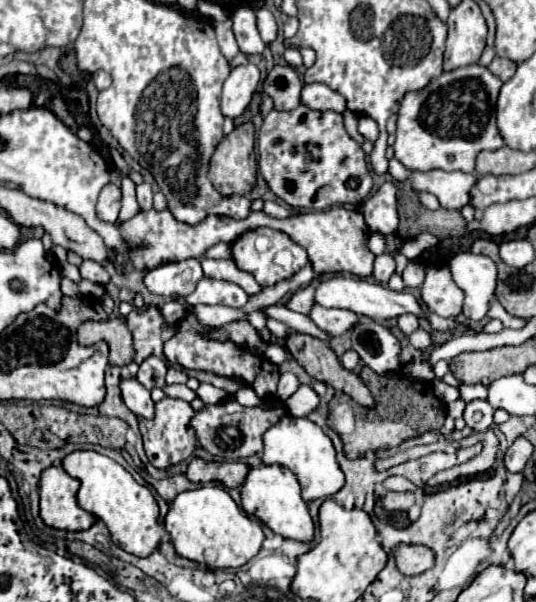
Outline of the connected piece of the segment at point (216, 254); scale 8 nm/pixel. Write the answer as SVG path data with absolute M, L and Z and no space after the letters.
M227 243L213 245L211 249L207 249L205 255L213 257L213 259L231 259L231 245L227 245Z

